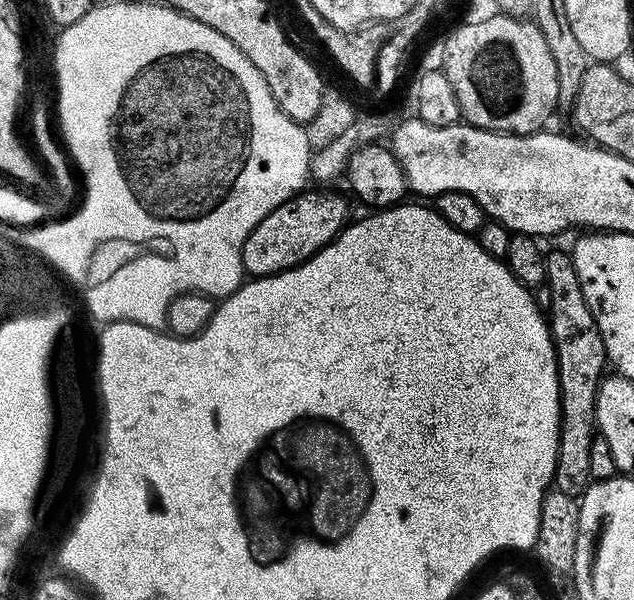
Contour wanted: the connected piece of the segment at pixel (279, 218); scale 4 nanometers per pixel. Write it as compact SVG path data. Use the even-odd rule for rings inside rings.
M303 191L273 209L248 235L242 248L242 268L251 278L270 277L304 263L346 228L345 199L338 193L310 192Z

